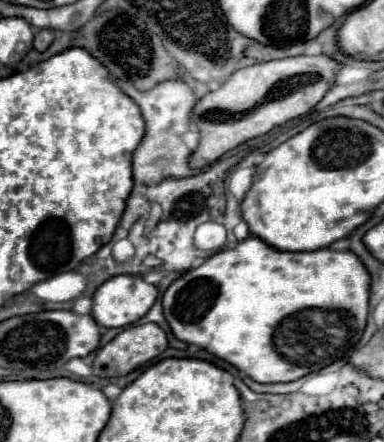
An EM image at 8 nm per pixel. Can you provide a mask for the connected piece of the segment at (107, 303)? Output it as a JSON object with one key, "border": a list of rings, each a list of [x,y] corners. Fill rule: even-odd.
{"border":[[[112,276],[100,284],[92,296],[92,318],[104,328],[124,328],[138,322],[156,302],[158,290],[154,284],[144,282],[140,276]]]}

